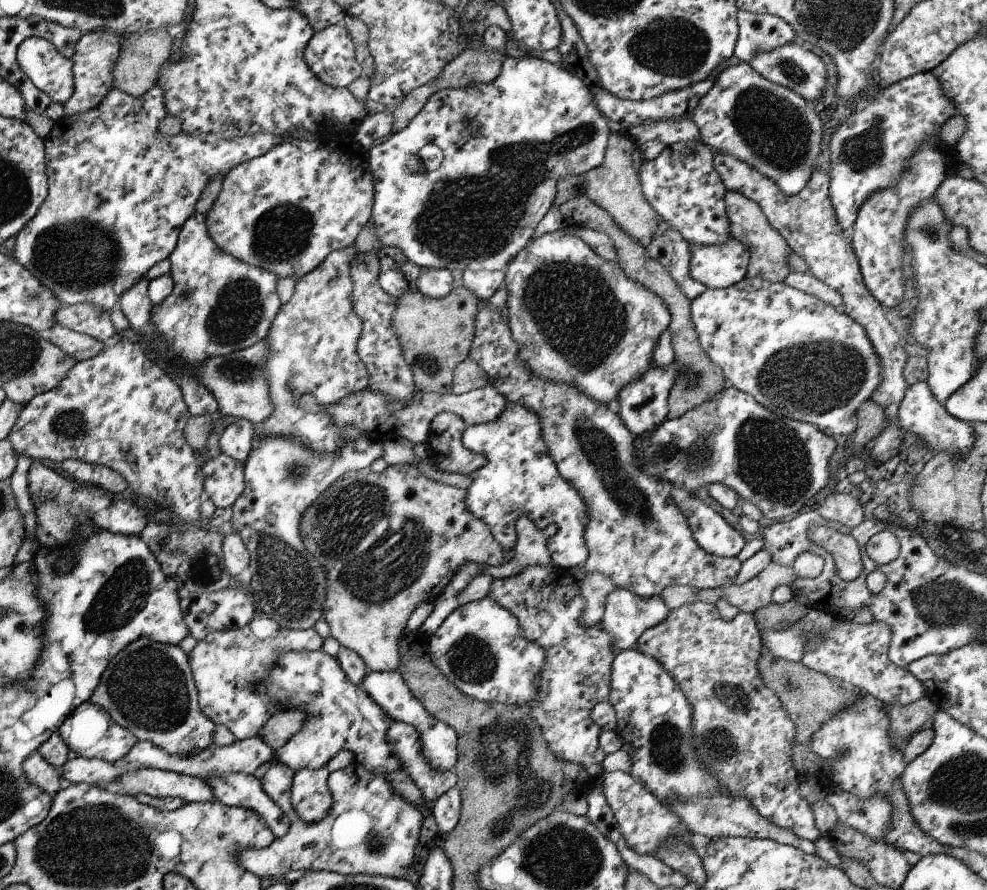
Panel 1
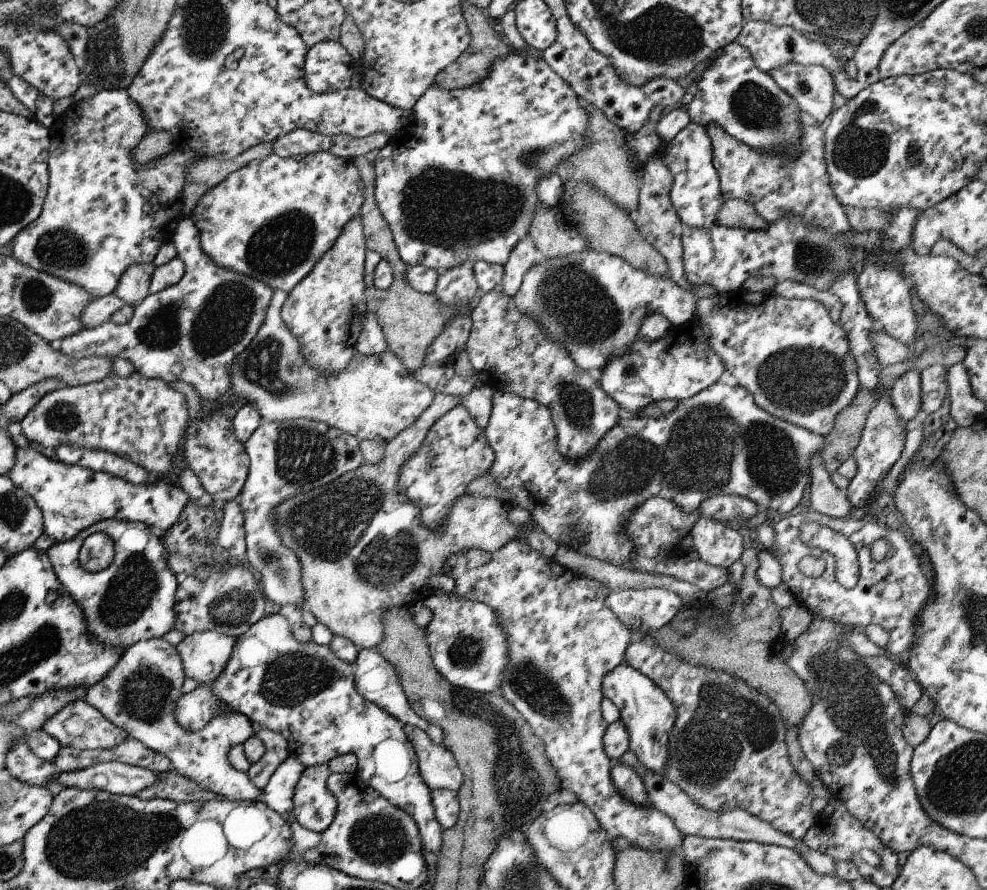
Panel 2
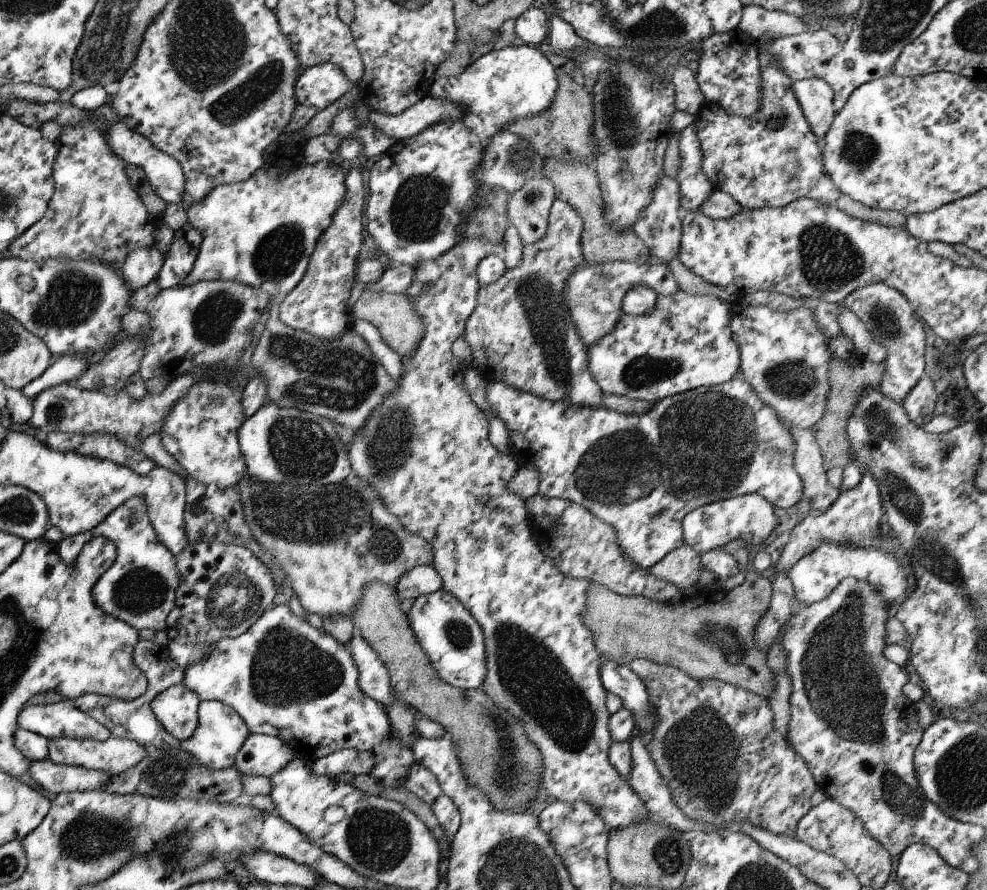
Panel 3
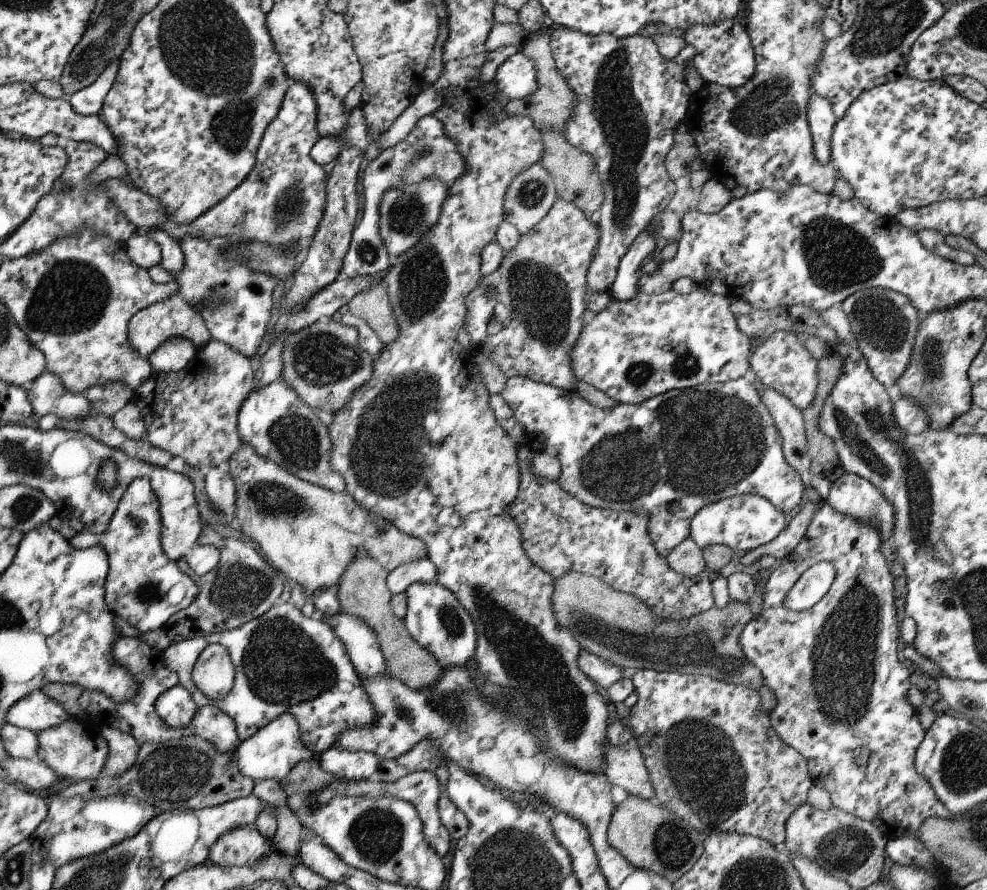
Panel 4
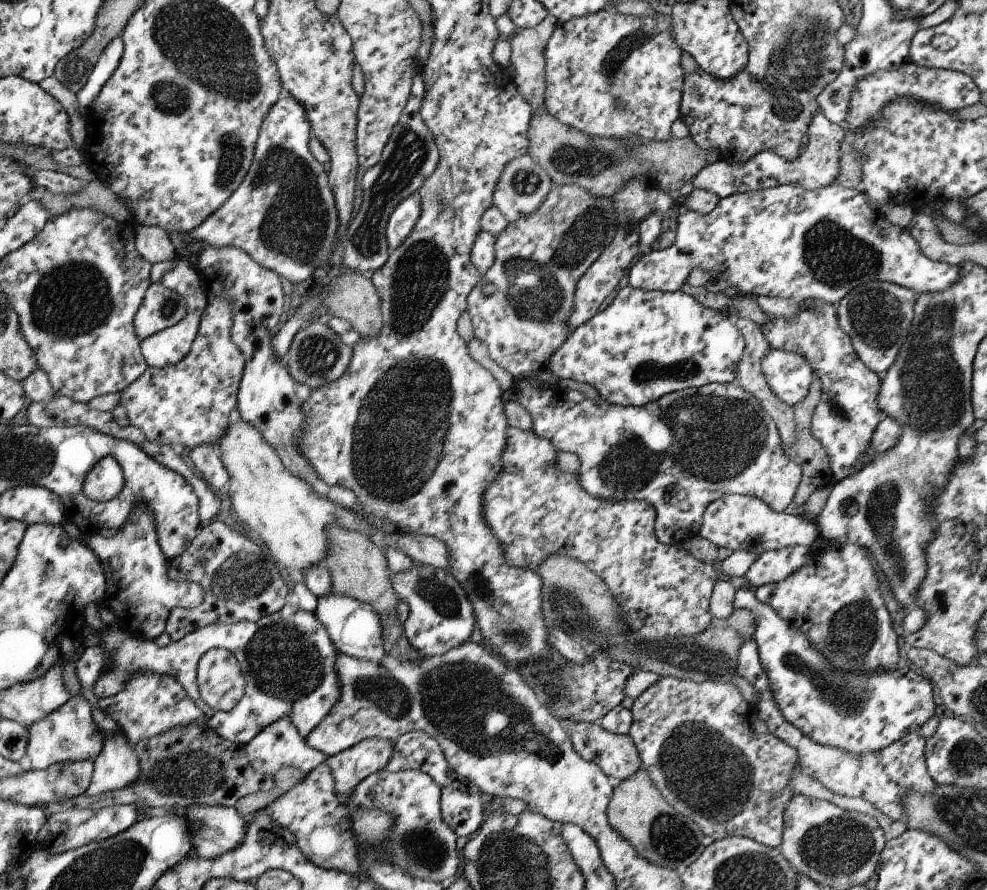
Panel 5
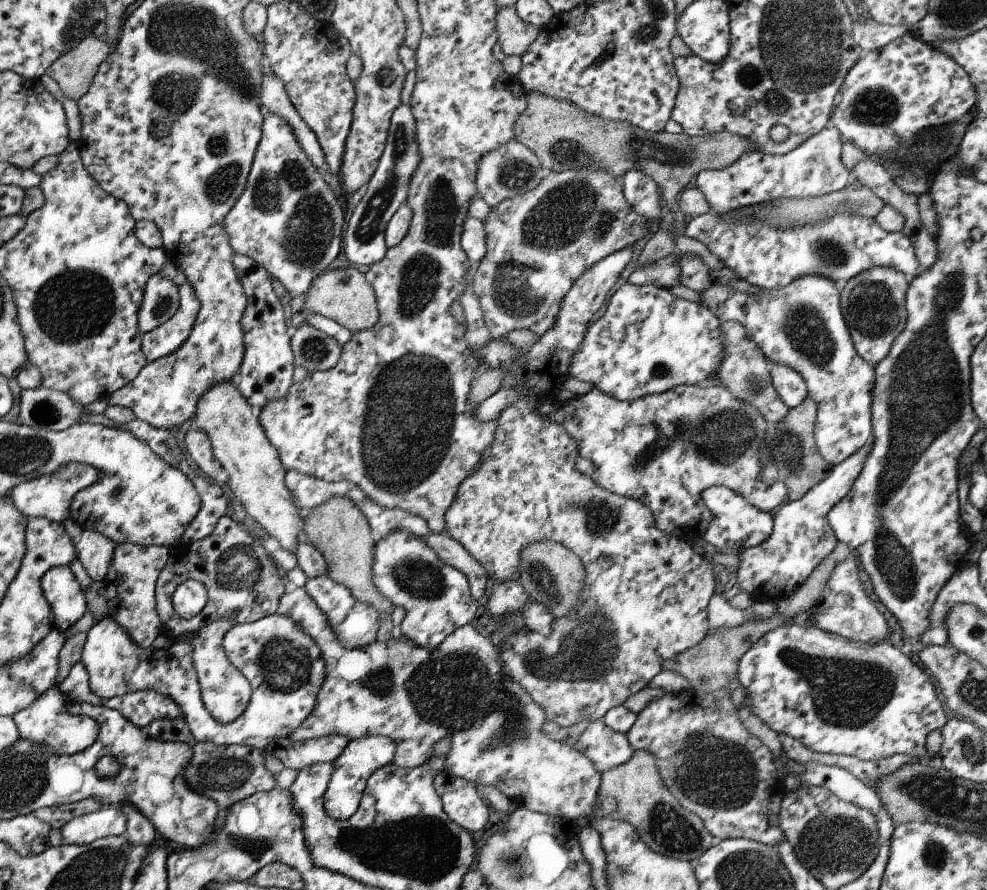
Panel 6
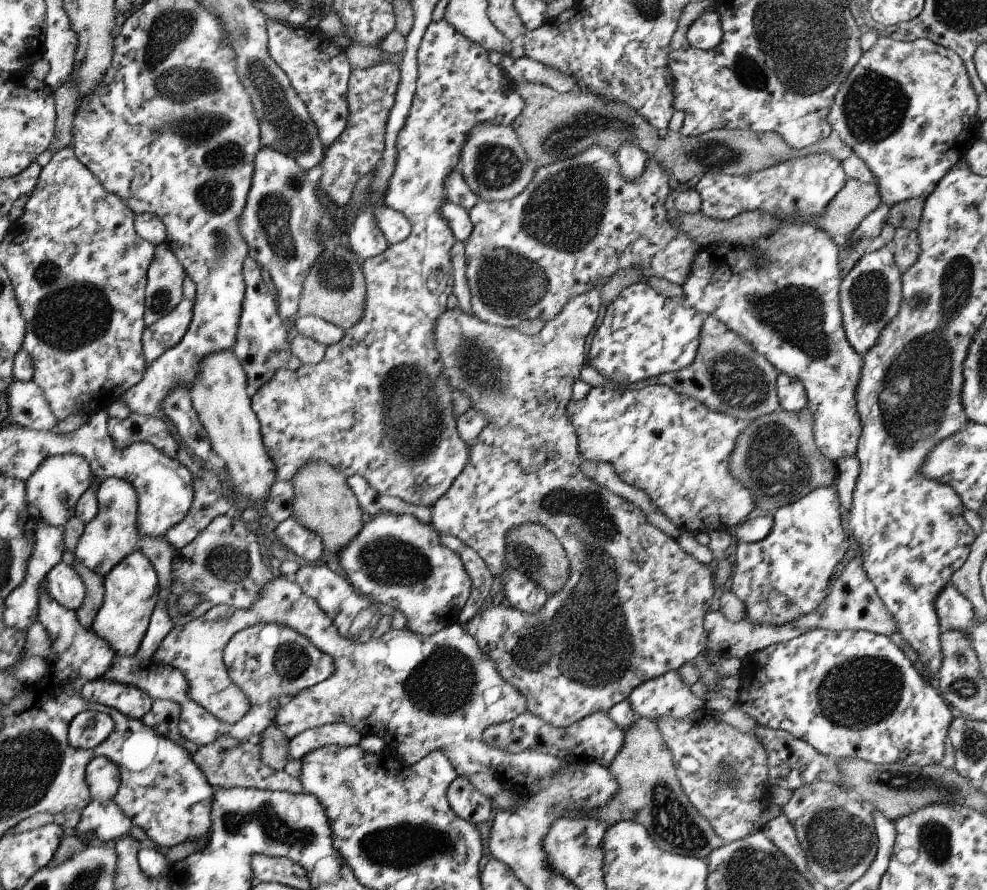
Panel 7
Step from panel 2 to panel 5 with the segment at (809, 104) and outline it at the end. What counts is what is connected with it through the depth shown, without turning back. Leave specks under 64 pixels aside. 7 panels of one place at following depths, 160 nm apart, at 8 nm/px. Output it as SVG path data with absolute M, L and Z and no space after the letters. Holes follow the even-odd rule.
M822 112L813 116L801 153L793 161L786 161L774 151L762 151L743 163L729 163L726 160L714 161L706 165L691 180L696 189L714 193L721 199L752 191L761 191L780 185L798 185L807 191L815 191L832 185L841 174L841 155L846 130L834 124Z

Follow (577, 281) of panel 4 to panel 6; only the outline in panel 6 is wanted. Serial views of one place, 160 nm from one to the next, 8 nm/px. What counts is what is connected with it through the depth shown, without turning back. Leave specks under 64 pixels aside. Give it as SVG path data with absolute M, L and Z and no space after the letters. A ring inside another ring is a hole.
M593 168L552 171L536 188L491 207L488 218L482 222L487 253L476 265L473 291L479 298L484 322L495 339L521 328L529 328L538 335L546 333L556 324L563 300L575 280L604 257L634 246L650 228L650 223L625 199L621 181L611 172Z

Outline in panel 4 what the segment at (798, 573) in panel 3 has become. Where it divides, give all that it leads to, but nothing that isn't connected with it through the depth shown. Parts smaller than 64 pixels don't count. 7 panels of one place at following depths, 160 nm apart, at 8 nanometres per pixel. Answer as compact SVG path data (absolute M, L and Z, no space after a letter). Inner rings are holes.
M831 562L812 565L787 592L784 604L796 612L812 608L828 592L834 578L835 568Z

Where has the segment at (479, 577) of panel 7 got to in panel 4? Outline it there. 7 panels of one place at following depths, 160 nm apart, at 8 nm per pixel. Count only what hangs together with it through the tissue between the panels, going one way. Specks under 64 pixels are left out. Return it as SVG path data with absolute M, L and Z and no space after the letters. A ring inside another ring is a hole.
M246 443L235 452L227 467L237 490L236 510L232 523L243 531L247 540L260 548L261 554L273 564L274 568L280 568L288 576L290 583L302 587L308 598L313 598L318 591L336 587L342 582L342 576L346 574L347 568L360 551L366 551L385 566L388 572L405 562L427 558L428 548L425 541L400 532L400 529L386 518L356 503L355 498L346 490L335 493L320 485L302 480L276 461L260 456L255 448Z

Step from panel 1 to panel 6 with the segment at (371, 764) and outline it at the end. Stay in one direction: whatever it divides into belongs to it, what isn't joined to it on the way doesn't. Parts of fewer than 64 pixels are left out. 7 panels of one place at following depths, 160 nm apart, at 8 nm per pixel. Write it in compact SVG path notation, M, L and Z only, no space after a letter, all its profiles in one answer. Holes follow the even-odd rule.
M274 614L253 623L236 623L223 638L223 647L228 660L250 681L253 690L246 710L227 725L216 722L203 703L202 689L198 685L198 676L191 662L194 649L189 641L173 642L169 649L144 649L130 638L126 629L108 615L87 632L80 662L88 671L89 685L93 693L104 699L112 699L134 691L156 691L170 697L181 708L182 717L195 739L203 743L246 745L264 750L274 739L283 739L296 732L303 720L316 708L318 692L327 678L326 661L315 640L290 617Z

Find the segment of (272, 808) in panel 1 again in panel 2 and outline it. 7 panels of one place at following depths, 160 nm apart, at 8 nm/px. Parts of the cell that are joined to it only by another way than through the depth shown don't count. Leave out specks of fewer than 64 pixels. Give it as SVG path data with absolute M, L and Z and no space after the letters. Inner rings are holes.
M162 637L139 641L123 652L123 658L98 684L88 688L86 696L88 704L97 708L112 724L128 732L128 736L145 744L154 752L163 754L171 760L172 770L195 780L200 786L211 790L220 797L233 801L256 801L262 790L252 782L247 773L235 769L231 765L230 750L237 744L246 742L254 734L251 720L241 712L231 711L220 706L219 715L212 719L201 731L182 728L176 718L175 708L182 698L183 684L187 679L183 671L183 660L180 652Z

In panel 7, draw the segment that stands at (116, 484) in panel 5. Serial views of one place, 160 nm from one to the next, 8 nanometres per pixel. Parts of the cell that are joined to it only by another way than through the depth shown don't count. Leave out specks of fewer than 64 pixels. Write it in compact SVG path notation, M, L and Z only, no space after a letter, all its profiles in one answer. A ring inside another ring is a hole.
M52 456L44 460L43 465L24 481L27 485L28 505L36 507L40 511L41 519L46 520L48 524L64 528L68 520L75 516L75 507L91 488L93 480L91 466L82 456Z

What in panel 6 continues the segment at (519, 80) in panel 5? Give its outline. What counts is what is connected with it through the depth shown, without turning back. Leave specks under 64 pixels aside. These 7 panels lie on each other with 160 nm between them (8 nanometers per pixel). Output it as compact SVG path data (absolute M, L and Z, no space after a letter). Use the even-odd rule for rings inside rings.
M515 4L500 7L496 14L498 42L506 56L524 55L527 48L539 38L541 27L528 24L515 9Z

